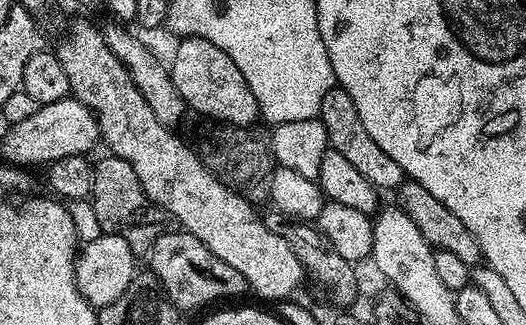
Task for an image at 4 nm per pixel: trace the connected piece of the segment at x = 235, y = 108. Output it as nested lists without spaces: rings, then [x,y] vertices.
[[[184,37],[178,42],[175,54],[169,60],[173,87],[181,91],[181,99],[187,104],[192,114],[200,113],[203,117],[212,117],[212,122],[224,125],[254,126],[260,120],[257,99],[253,99],[253,91],[249,91],[249,83],[245,83],[245,75],[221,51],[221,47],[213,47],[209,39],[200,37]]]

